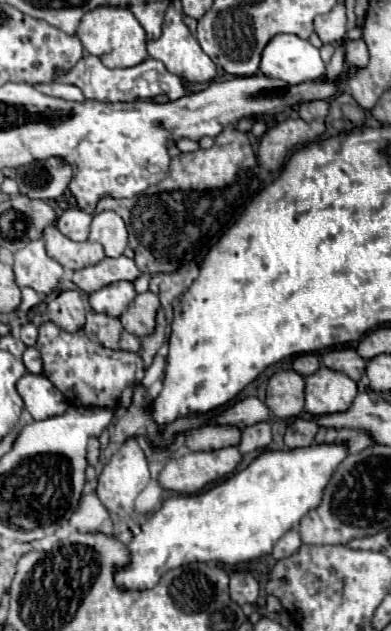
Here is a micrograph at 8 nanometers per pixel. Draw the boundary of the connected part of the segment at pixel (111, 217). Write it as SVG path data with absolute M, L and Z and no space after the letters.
M115 211L95 213L89 241L101 243L107 257L121 257L127 247L127 227Z

